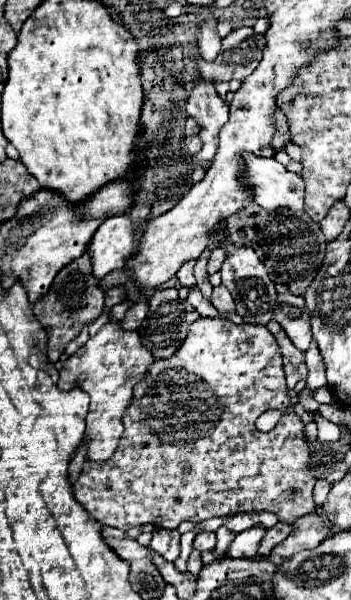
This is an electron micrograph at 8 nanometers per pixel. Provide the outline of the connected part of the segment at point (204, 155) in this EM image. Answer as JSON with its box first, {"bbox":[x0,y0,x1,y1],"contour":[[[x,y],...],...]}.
{"bbox":[187,78,229,164],"contour":[[[203,78],[195,80],[187,100],[187,114],[199,122],[199,136],[203,140],[203,148],[193,156],[193,164],[211,162],[219,146],[219,130],[229,120],[229,106],[219,98],[213,82],[205,82]]]}

